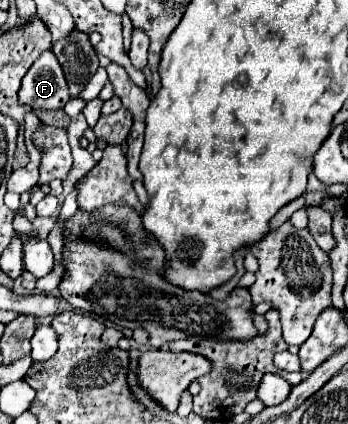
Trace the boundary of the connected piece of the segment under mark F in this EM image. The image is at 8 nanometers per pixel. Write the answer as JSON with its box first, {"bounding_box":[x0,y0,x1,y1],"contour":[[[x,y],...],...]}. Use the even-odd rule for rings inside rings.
{"bounding_box":[19,50,69,110],"contour":[[[47,50],[29,68],[19,90],[19,104],[33,110],[63,110],[69,102],[67,82],[57,56]]]}

